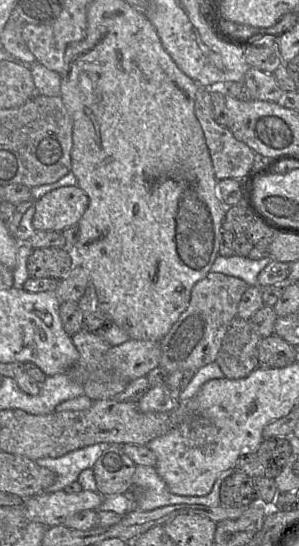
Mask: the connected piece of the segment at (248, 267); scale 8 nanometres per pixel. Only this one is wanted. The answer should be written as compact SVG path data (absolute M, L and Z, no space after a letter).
M218 255L211 266L212 273L222 273L227 276L233 276L242 279L248 286L258 284L259 273L272 261L268 257L259 260L251 260L247 257L233 255L231 257L222 257Z

